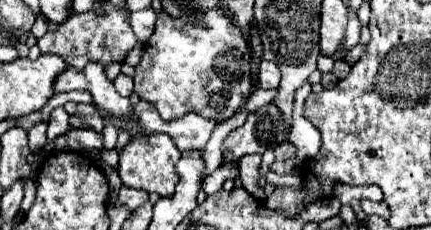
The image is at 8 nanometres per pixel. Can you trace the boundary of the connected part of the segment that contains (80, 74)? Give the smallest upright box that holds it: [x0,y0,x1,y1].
[55,63,133,117]

